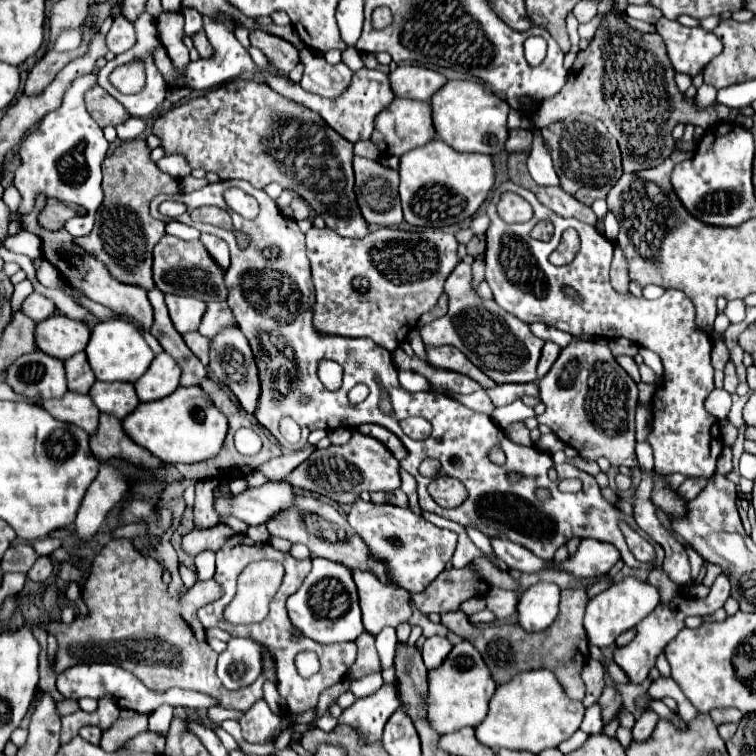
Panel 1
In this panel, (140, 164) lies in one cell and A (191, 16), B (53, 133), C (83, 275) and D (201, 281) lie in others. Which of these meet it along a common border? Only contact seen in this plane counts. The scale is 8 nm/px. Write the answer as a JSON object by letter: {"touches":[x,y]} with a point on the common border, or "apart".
{"A":"apart","B":{"touches":[100,185]},"C":{"touches":[107,267]},"D":{"touches":[152,259]}}

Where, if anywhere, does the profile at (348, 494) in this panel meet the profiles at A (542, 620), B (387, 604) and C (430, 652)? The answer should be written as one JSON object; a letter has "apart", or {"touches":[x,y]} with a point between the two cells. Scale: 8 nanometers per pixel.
{"A":"apart","B":"apart","C":"apart"}

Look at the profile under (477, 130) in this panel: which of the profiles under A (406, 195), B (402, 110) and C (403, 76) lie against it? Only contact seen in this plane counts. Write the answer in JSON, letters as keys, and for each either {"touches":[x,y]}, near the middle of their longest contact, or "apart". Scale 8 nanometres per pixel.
{"A":{"touches":[460,150]},"B":{"touches":[432,120]},"C":{"touches":[438,90]}}

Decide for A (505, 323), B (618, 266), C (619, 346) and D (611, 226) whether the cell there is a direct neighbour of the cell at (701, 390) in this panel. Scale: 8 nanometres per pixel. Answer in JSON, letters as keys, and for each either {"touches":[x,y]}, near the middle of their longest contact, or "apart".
{"A":{"touches":[509,312]},"B":{"touches":[610,278]},"C":{"touches":[625,338]},"D":{"touches":[607,238]}}

